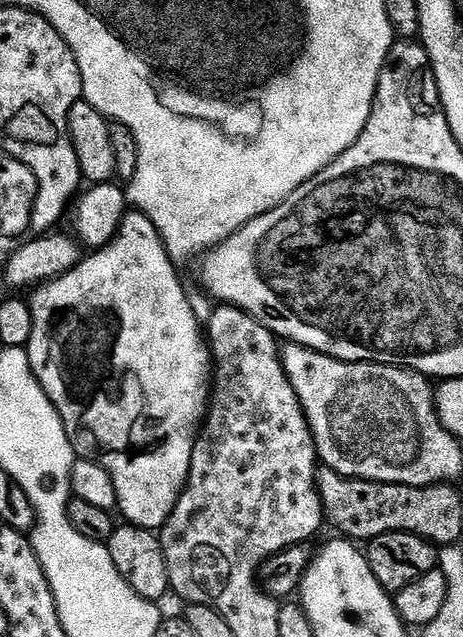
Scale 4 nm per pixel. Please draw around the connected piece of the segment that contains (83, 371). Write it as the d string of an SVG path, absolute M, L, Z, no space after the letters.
M137 212L123 214L118 232L114 241L93 251L91 256L83 257L78 265L71 268L67 274L54 278L51 282L39 285L29 295L28 301L32 308L32 336L30 343L24 347L26 355L30 357L32 372L38 377L42 391L48 396L50 403L56 408L56 412L62 417L62 423L66 429L66 435L78 458L87 458L96 464L100 464L112 476L112 484L116 484L116 496L118 497L117 509L127 523L132 526L142 526L146 530L161 531L170 513L176 508L178 497L182 495L182 489L186 486L186 477L190 475L190 461L194 451L194 440L200 433L200 427L208 413L208 399L212 394L212 355L204 341L203 327L196 320L196 316L190 307L191 295L186 294L178 274L174 271L175 259L166 250L162 243L162 237L158 235L158 229L148 220L148 216Z

